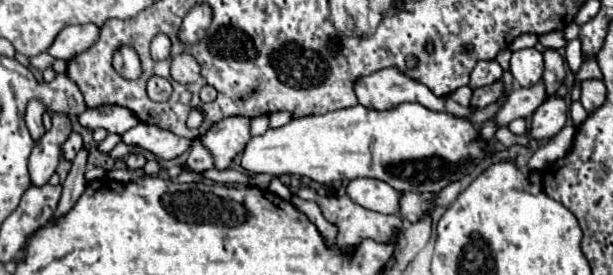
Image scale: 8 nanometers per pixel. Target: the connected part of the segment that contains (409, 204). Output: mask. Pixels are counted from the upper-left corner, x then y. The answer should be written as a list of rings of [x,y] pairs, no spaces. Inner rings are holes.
[[[403,193],[399,205],[401,205],[401,213],[403,213],[411,223],[415,223],[423,213],[427,213],[427,211],[433,209],[431,201],[427,201],[427,203],[421,201],[419,193]]]

